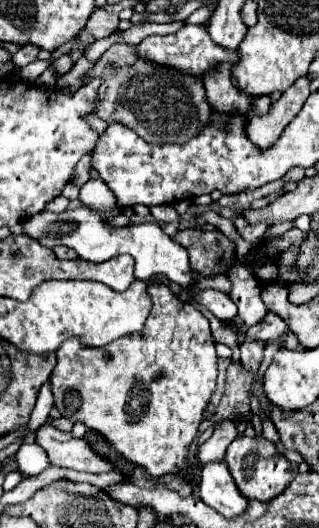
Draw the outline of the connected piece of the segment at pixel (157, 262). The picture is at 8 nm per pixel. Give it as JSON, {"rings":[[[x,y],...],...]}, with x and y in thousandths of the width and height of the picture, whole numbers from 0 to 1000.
{"rings":[[[238,392],[238,396],[207,396],[194,403],[163,403],[163,400],[125,400],[119,407],[100,407],[75,419],[82,449],[132,460],[138,468],[163,472],[176,464],[207,464],[232,472],[251,491],[288,494],[288,498],[320,498],[339,494],[364,483],[401,479],[426,494],[426,528],[464,532],[476,521],[514,521],[527,532],[589,544],[608,528],[608,517],[589,498],[589,479],[577,468],[545,460],[489,422],[433,422],[408,430],[345,430],[339,415],[307,407],[282,392]]]}

